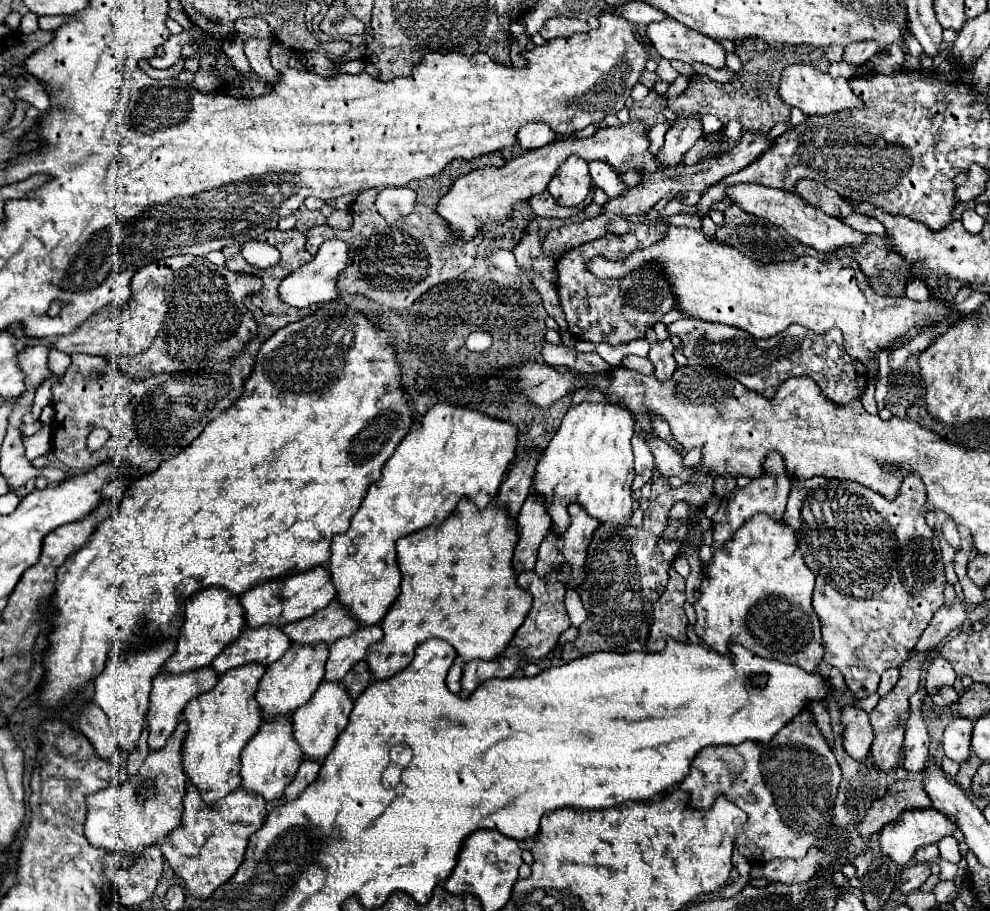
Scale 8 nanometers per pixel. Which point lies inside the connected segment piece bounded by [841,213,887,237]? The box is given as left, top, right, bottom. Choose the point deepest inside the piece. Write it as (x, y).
(860, 222)

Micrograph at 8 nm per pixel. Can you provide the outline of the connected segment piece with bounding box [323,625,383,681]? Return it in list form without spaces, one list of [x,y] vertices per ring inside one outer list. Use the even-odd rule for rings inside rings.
[[[361,625],[349,639],[339,639],[337,643],[333,643],[333,647],[329,647],[323,681],[341,681],[355,663],[367,657],[369,647],[381,639],[383,631],[379,625]]]

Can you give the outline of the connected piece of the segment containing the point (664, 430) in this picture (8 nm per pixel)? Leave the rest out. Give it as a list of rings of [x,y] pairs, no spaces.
[[[655,419],[655,421],[653,421],[653,429],[657,431],[657,435],[659,435],[661,439],[665,440],[669,445],[675,447],[677,451],[681,451],[681,445],[673,439],[671,431],[669,431],[669,425],[667,425],[663,419]]]

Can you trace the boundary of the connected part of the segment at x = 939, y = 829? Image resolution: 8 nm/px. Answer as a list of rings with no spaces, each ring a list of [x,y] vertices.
[[[913,809],[879,831],[879,847],[895,865],[905,867],[919,847],[937,843],[941,837],[951,835],[953,829],[955,825],[937,809]]]

